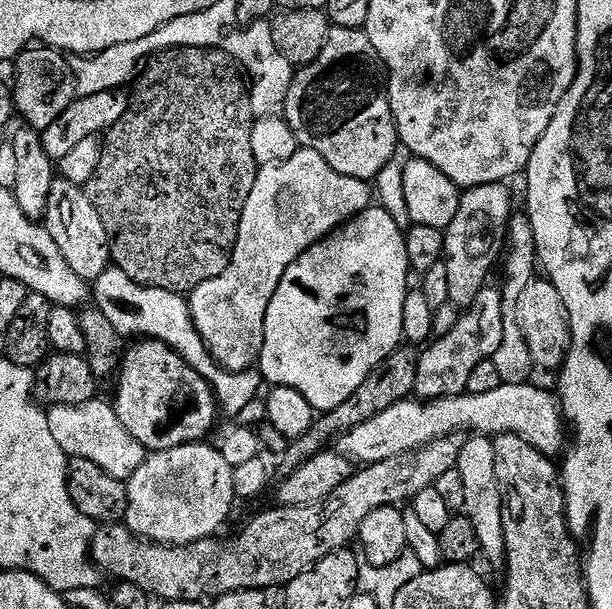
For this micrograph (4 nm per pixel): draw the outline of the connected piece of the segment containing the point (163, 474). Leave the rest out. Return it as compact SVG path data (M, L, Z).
M207 442L177 446L173 450L152 452L137 471L126 481L127 515L125 523L131 531L154 544L192 544L198 540L214 537L215 532L227 520L231 507L237 504L233 474L235 470L225 462L218 447Z

